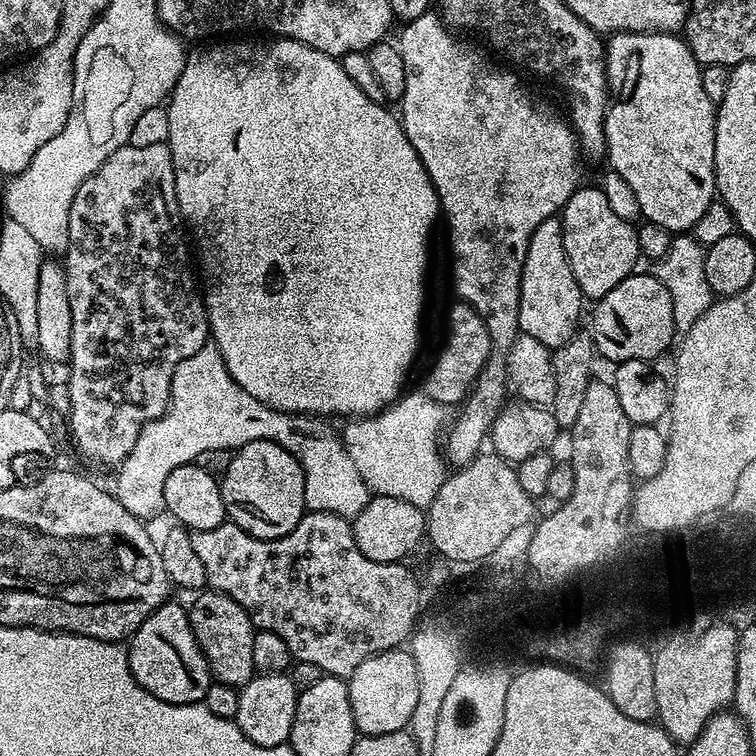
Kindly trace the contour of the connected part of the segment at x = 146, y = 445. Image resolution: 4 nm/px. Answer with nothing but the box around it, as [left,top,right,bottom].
[114,342,370,521]

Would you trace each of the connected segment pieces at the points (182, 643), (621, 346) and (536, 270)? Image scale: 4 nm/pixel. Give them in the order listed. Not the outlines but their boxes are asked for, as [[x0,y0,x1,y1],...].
[[127,603,214,704],[590,270,677,362],[518,218,586,350]]

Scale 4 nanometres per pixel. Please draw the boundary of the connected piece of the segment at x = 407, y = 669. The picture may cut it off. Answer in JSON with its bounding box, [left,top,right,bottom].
[347,650,418,736]

